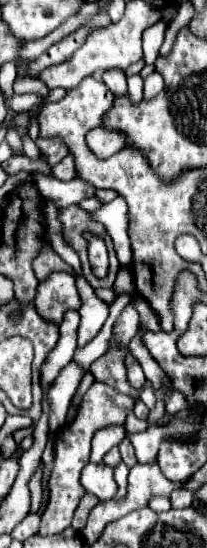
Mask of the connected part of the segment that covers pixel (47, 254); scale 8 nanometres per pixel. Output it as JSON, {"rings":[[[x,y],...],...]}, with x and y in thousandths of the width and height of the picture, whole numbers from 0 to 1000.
{"rings":[[[208,447],[188,469],[169,469],[159,476],[159,495],[179,509],[217,509],[246,495],[324,495],[353,502],[353,491],[246,454],[246,447]]]}

